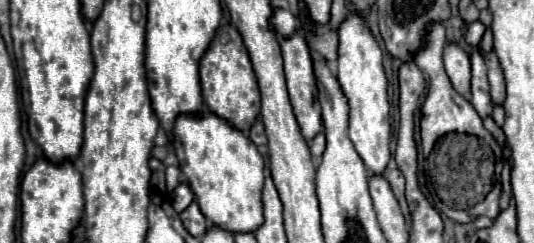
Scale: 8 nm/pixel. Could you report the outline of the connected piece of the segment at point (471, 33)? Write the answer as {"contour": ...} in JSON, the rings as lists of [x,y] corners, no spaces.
{"contour":[[[472,22],[468,26],[468,32],[466,32],[466,44],[470,46],[478,46],[480,40],[482,40],[482,34],[484,34],[484,24],[482,22]]]}

